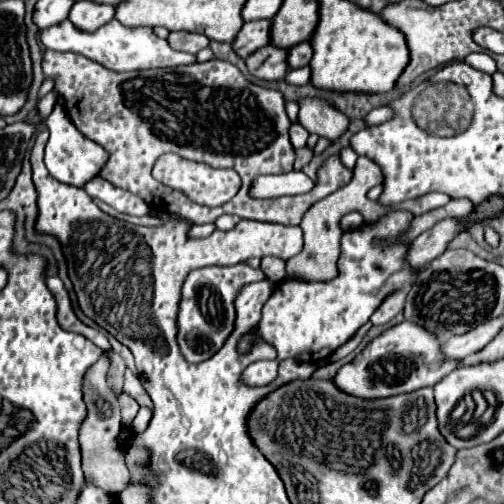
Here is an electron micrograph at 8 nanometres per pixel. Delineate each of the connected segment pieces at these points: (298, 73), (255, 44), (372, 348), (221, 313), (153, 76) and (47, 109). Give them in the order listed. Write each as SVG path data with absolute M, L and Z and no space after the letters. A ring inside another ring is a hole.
M304 66L304 68L296 68L296 70L290 70L288 76L286 76L286 82L288 84L294 84L294 86L304 86L310 82L310 66Z
M272 20L246 22L232 44L236 54L242 58L248 58L258 48L268 46L270 44L270 26L272 26Z
M404 320L402 324L392 326L378 338L374 338L362 354L356 356L350 364L342 366L334 378L336 386L340 390L360 396L360 398L386 398L386 396L396 396L396 394L406 394L414 392L424 386L434 386L456 370L460 366L460 360L454 358L444 358L440 340L436 334L424 330L416 322Z
M248 264L236 266L208 266L192 270L182 286L180 314L178 314L178 344L188 362L204 362L212 358L228 340L234 330L236 308L234 300L240 294L242 286L250 282L264 280L266 274L262 270L254 270Z
M46 50L44 52L44 74L56 78L56 90L64 96L66 100L66 110L68 116L72 118L74 126L90 140L96 144L104 146L110 152L108 166L104 172L100 172L102 178L112 182L118 188L130 190L132 194L140 196L152 210L156 212L166 212L166 214L180 214L182 218L194 222L194 224L204 224L204 222L216 222L218 216L222 214L238 214L240 218L248 220L258 220L258 222L274 222L274 224L284 224L284 226L298 226L304 212L318 200L326 198L328 194L336 192L338 188L346 186L352 180L352 170L346 168L340 160L340 156L330 156L324 160L324 164L318 168L318 180L314 188L306 194L298 196L282 196L282 198L270 198L270 200L254 200L248 196L250 182L252 178L260 174L284 174L290 172L294 166L294 148L290 144L288 128L290 120L284 112L284 96L280 90L264 88L258 84L252 84L244 78L244 74L230 62L226 60L210 60L204 64L192 64L192 66L178 66L178 68L158 68L158 70L140 70L140 72L114 72L98 62L92 62L80 54L72 52L54 52ZM164 152L174 152L180 154L182 158L196 160L210 164L214 168L234 168L238 176L242 178L242 188L238 194L226 202L224 206L218 208L208 208L200 206L194 202L188 202L182 192L168 190L162 182L152 178L152 166L156 158Z
M54 89L49 92L45 97L43 97L37 107L38 113L43 117L49 116L54 108L57 97L58 93Z

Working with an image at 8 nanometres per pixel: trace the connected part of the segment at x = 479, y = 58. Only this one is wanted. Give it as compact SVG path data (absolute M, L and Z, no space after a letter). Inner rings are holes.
M476 52L476 54L470 54L464 62L468 62L472 68L480 70L480 72L486 72L486 74L494 74L496 72L496 62L490 54L486 52Z

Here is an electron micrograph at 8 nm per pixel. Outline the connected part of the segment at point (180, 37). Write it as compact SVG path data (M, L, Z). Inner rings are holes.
M170 32L168 34L168 42L174 50L180 52L190 52L190 54L198 54L202 48L206 48L210 44L208 38L204 38L204 34L196 34L196 32Z

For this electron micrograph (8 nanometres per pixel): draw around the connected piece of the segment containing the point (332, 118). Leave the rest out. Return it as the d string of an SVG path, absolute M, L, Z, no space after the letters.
M300 98L298 122L310 132L318 136L326 136L328 140L338 138L348 128L348 118L330 102L322 98Z

